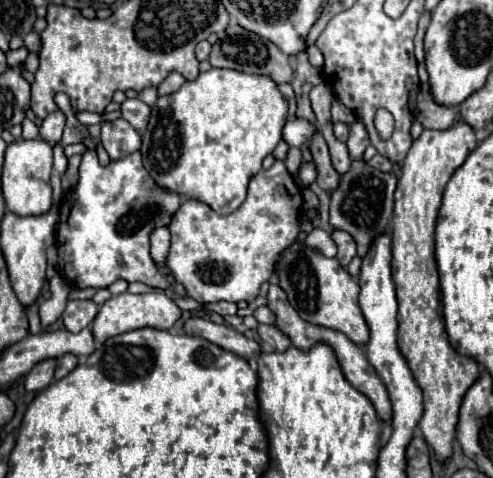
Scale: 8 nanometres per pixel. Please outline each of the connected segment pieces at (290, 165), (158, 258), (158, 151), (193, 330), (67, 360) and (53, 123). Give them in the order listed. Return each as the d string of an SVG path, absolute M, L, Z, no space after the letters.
M289 148L287 152L287 158L285 158L285 164L287 164L287 170L297 176L297 170L301 166L301 150L299 148Z
M157 228L151 234L151 258L155 260L155 264L159 268L163 268L165 272L169 272L169 268L165 266L165 258L169 252L169 230L167 228Z
M211 68L209 72L201 72L193 82L185 82L175 94L157 98L147 130L143 132L143 166L161 188L201 200L219 214L229 214L241 206L249 180L261 170L261 160L281 140L285 120L287 100L269 76Z
M197 316L197 318L189 318L183 328L189 336L205 338L205 340L209 340L209 342L213 342L229 352L235 352L243 358L251 358L251 356L257 356L261 352L261 348L255 340L245 338L241 332L237 332L225 324L215 324L211 320Z
M65 354L59 358L57 370L55 370L55 380L61 380L65 374L69 374L77 366L77 356L75 354Z
M55 110L43 120L43 124L39 126L39 134L49 144L57 144L61 140L63 128L65 128L65 114L61 110Z

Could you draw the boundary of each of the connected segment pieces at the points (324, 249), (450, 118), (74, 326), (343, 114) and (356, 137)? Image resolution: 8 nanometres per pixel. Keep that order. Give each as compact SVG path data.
M314 228L306 237L305 243L311 248L317 248L320 252L329 257L335 257L337 247L331 239L330 234L321 228Z
M421 84L421 92L419 92L419 114L417 120L423 124L423 128L433 128L433 130L445 130L449 126L453 126L453 122L457 120L457 114L449 108L449 106L441 106L437 102L433 102L429 84Z
M69 300L63 312L63 324L69 332L79 332L87 328L97 314L97 306L93 300Z
M339 98L333 100L333 122L345 122L345 124L351 124L355 122L355 116L351 110L347 110Z
M357 120L355 124L351 124L351 134L349 134L349 140L347 140L347 148L349 148L349 156L351 156L351 160L363 158L363 152L365 152L367 146L369 146L367 130L365 130L363 122Z

